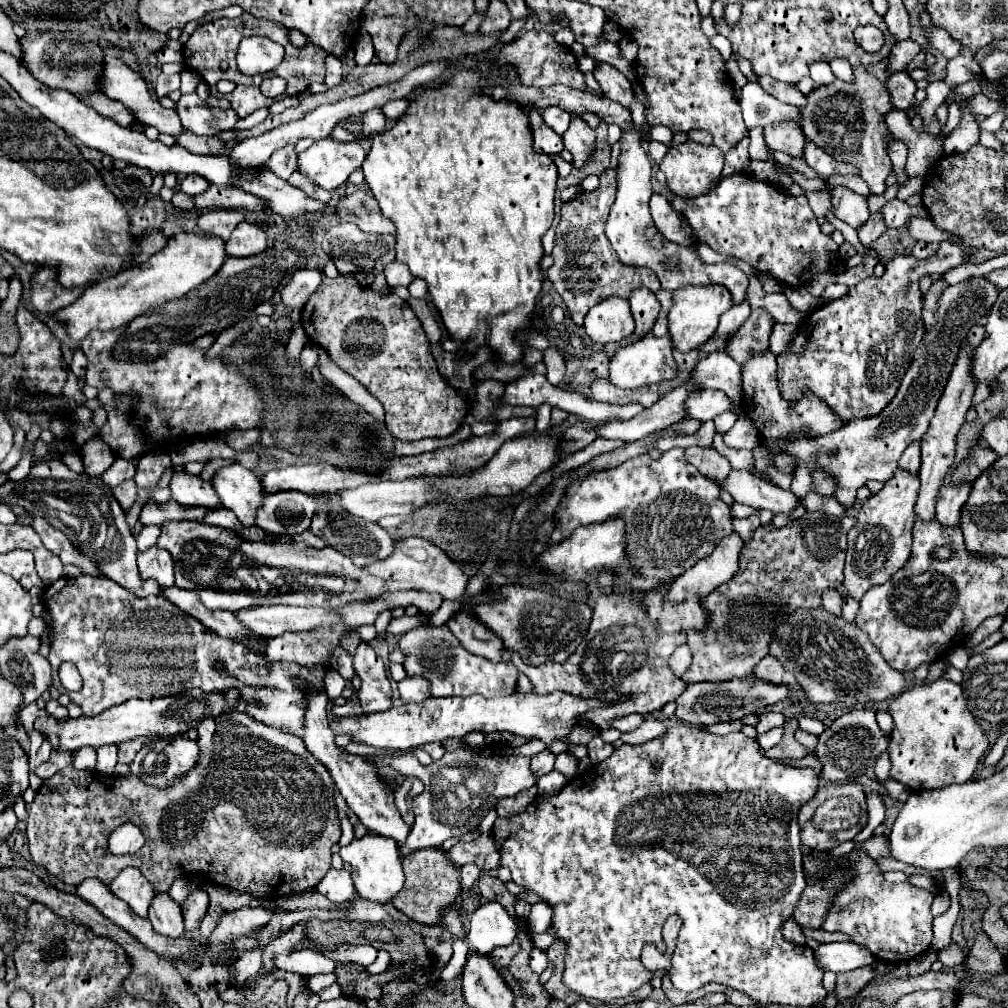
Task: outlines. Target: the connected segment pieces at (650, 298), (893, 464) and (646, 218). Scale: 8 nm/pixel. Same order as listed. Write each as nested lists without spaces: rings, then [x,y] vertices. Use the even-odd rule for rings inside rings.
[[[636,287],[632,291],[628,303],[632,307],[632,315],[636,321],[636,331],[632,337],[638,339],[640,335],[646,335],[654,327],[658,313],[660,313],[660,303],[658,303],[656,295],[646,287]]]
[[[970,277],[962,283],[944,287],[942,295],[938,297],[938,319],[934,327],[926,333],[928,345],[906,371],[900,391],[880,415],[868,419],[852,419],[852,423],[844,423],[842,429],[824,437],[816,437],[816,443],[809,443],[807,439],[794,443],[784,443],[779,439],[762,439],[763,444],[774,445],[797,457],[798,469],[792,481],[792,493],[796,497],[804,497],[806,493],[812,492],[814,486],[810,473],[814,469],[828,467],[828,471],[832,471],[832,475],[836,475],[838,479],[836,499],[850,509],[856,503],[856,489],[862,487],[866,481],[888,481],[898,469],[898,459],[908,447],[908,443],[920,441],[924,437],[924,431],[928,431],[928,423],[946,387],[950,371],[958,359],[958,351],[962,341],[966,339],[968,329],[972,325],[984,323],[990,307],[998,299],[998,293],[1000,289],[984,277]],[[812,447],[816,447],[816,452],[812,451]]]
[[[624,131],[620,143],[622,143],[622,153],[618,157],[618,167],[616,167],[618,193],[616,193],[616,201],[612,205],[610,217],[606,221],[606,237],[610,239],[620,261],[626,265],[632,265],[632,267],[652,269],[660,281],[660,289],[666,289],[666,291],[676,291],[686,285],[716,283],[716,285],[728,287],[734,305],[740,303],[740,299],[746,299],[748,275],[744,271],[740,271],[732,263],[706,265],[696,255],[696,251],[668,241],[658,231],[658,227],[652,223],[650,209],[648,209],[648,201],[652,195],[652,185],[650,185],[652,163],[640,145],[640,139],[636,139],[636,135],[628,135],[628,131]]]

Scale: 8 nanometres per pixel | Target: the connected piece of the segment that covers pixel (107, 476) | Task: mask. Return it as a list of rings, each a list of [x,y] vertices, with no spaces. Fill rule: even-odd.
[[[122,457],[116,459],[116,463],[102,475],[102,481],[110,487],[116,487],[116,483],[122,483],[126,479],[132,479],[135,476],[135,466],[132,465],[132,461],[126,461]]]

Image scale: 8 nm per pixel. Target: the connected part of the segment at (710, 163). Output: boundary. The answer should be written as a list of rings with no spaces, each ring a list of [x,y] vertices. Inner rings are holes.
[[[686,141],[682,145],[668,149],[664,159],[660,161],[660,171],[666,175],[668,189],[674,195],[704,195],[704,191],[710,191],[720,181],[722,167],[724,153],[716,145],[706,147],[694,141]]]

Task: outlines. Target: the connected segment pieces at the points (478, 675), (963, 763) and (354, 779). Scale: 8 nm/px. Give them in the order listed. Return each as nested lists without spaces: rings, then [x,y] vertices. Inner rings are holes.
[[[418,627],[410,629],[408,633],[402,635],[400,639],[400,651],[404,653],[404,669],[406,677],[424,677],[430,683],[430,695],[432,697],[448,697],[448,695],[472,695],[480,693],[484,697],[498,697],[498,695],[512,695],[516,691],[518,683],[518,669],[512,663],[488,663],[486,659],[480,659],[478,655],[468,653],[460,641],[452,635],[452,631],[444,627]],[[428,643],[434,643],[436,649],[432,647],[432,657],[438,657],[436,673],[428,673],[424,663],[424,647]]]
[[[948,679],[902,691],[890,701],[888,711],[894,717],[894,729],[888,743],[892,761],[890,777],[912,791],[940,789],[950,783],[970,781],[990,747],[986,733],[976,725],[974,715],[966,707],[962,687]]]
[[[294,679],[294,685],[306,695],[306,709],[304,709],[304,743],[308,747],[308,751],[320,761],[324,763],[324,767],[330,771],[338,791],[342,793],[342,797],[346,799],[348,807],[356,813],[356,817],[370,829],[376,831],[380,835],[392,837],[398,843],[404,843],[404,839],[408,837],[410,827],[402,821],[396,805],[394,805],[394,791],[388,785],[388,781],[378,773],[378,767],[368,765],[362,757],[358,755],[350,755],[344,749],[334,745],[334,735],[328,727],[328,717],[326,717],[326,705],[328,705],[328,695],[324,689],[316,689],[304,681]]]

